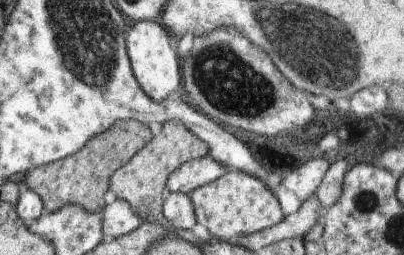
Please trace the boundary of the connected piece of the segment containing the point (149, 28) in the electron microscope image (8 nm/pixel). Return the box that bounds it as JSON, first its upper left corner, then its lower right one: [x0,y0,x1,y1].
[126,21,181,103]

